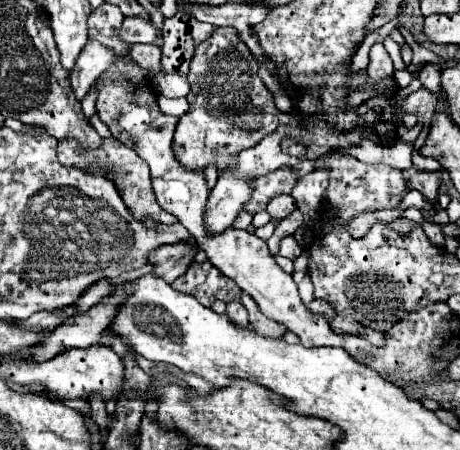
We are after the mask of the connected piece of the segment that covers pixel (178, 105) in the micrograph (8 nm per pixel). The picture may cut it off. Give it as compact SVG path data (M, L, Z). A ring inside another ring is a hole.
M160 96L160 110L161 112L166 112L166 114L172 114L175 117L181 117L186 112L188 112L190 106L185 97L178 99L170 99L164 98L164 96Z

